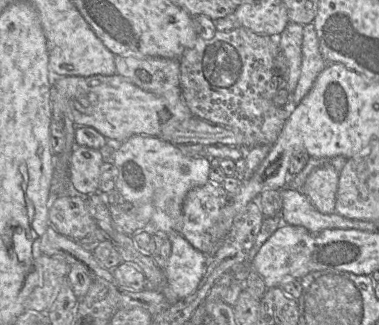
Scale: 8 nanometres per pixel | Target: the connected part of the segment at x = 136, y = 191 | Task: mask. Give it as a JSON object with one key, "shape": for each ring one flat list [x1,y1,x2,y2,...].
{"shape":[[134,135,114,153,118,170,116,187,125,202,148,203,153,206,150,230,170,235,179,233,182,206,187,193,209,182,211,160,185,156,174,144,157,136]]}

